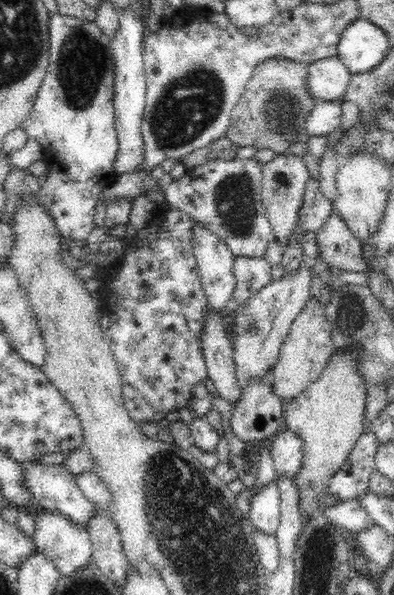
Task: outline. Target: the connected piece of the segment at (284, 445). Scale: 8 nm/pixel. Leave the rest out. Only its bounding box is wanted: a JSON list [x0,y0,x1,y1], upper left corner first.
[270,427,302,477]

